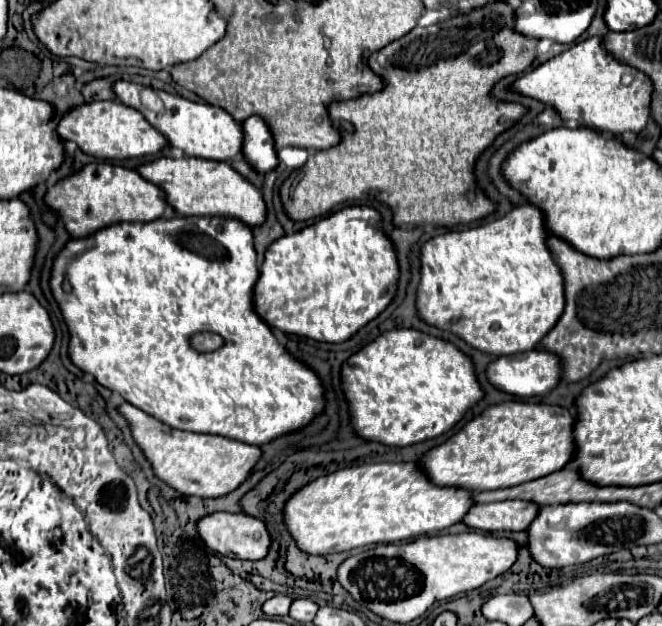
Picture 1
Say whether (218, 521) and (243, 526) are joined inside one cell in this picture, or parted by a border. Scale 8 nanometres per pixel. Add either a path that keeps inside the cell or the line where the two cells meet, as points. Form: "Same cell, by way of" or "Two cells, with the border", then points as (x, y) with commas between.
Same cell, by way of (231, 519)

